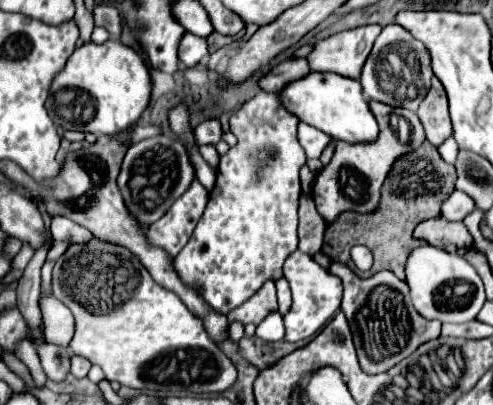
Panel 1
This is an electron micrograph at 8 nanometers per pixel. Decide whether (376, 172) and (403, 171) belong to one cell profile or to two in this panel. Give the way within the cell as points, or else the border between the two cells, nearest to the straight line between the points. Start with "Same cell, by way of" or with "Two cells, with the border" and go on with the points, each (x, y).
Two cells, with the border (358, 214), (369, 214), (378, 209), (382, 186), (390, 175), (394, 164), (409, 151), (421, 148), (427, 141)

